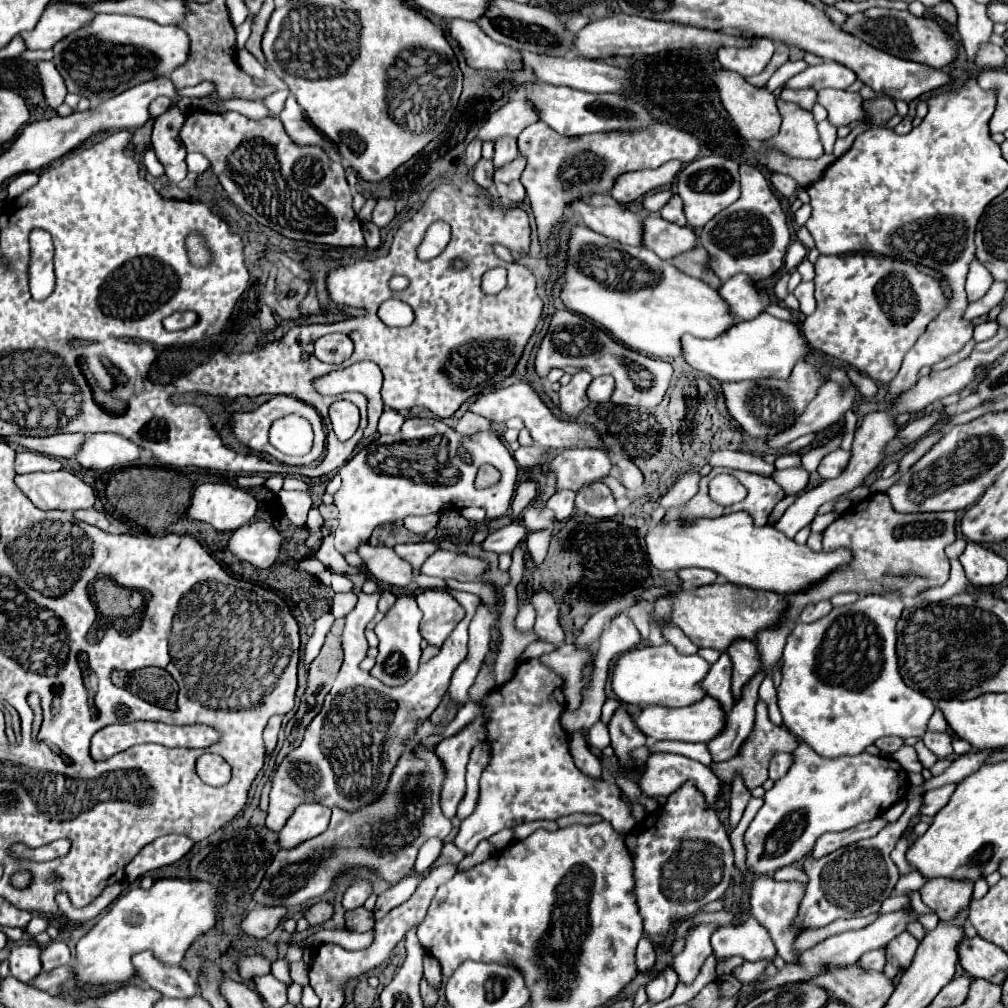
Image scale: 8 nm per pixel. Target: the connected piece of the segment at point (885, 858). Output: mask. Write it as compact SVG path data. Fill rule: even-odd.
M907 794L907 808L895 823L889 823L885 829L881 829L875 837L857 841L849 847L841 847L821 859L815 859L809 855L803 861L803 871L807 873L807 893L801 901L797 925L803 929L819 929L835 919L849 919L849 917L863 917L877 913L881 909L881 903L891 895L899 871L897 865L891 859L891 851L895 849L897 841L901 839L901 833L907 829L909 821L919 814L923 797L915 794Z

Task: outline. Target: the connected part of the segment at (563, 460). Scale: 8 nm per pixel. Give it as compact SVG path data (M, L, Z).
M575 447L561 451L553 461L551 469L557 473L557 489L577 491L585 483L597 481L611 471L613 463L605 449Z

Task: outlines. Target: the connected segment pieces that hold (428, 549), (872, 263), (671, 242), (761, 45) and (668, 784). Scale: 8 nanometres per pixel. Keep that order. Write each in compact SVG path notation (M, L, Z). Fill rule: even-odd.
M419 541L419 543L403 543L395 545L395 553L401 555L405 561L413 565L413 569L419 569L423 561L437 551L437 545L433 541Z
M853 253L841 257L821 255L815 263L815 301L817 311L805 317L803 321L803 333L809 339L809 343L815 349L823 351L825 355L857 365L861 373L873 377L879 383L891 383L895 379L905 353L915 345L919 335L927 329L929 321L935 319L947 305L947 299L933 277L919 273L907 261L869 253ZM877 293L883 293L883 305ZM855 341L859 341L857 353L855 353Z
M647 215L643 217L643 243L661 259L673 259L673 255L693 249L697 235L691 227L679 227L659 215Z
M761 37L755 39L755 43L749 47L721 47L717 51L717 61L723 69L735 71L741 77L751 77L759 75L767 67L773 51L775 45L769 39Z
M651 753L649 759L647 759L647 769L645 773L639 777L639 787L649 795L649 797L657 797L657 795L671 795L673 791L681 789L687 781L693 781L695 787L703 793L703 799L705 799L705 805L707 809L713 809L717 811L717 803L719 803L719 793L721 793L721 785L719 785L719 779L709 771L709 767L689 759L689 757L683 757L683 755L675 755L675 753Z

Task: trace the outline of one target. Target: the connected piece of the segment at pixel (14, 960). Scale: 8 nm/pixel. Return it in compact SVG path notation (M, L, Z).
M39 945L13 947L11 955L9 955L11 975L23 983L33 981L41 973L41 953L43 953L43 947L39 947Z

